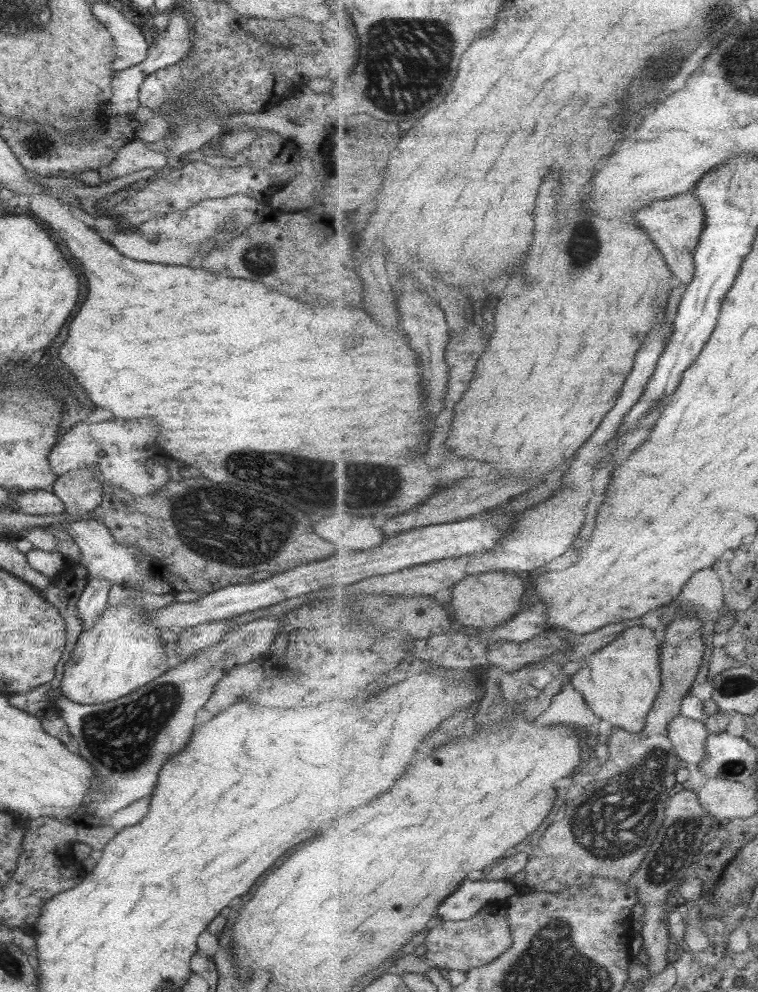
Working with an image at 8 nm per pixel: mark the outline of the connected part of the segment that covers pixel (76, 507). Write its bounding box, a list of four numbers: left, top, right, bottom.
[50,469,102,524]

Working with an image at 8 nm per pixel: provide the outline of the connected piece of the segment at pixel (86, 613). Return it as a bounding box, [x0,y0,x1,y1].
[76,578,109,628]

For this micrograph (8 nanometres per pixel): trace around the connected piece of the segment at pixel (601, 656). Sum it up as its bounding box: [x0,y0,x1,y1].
[570,626,664,734]

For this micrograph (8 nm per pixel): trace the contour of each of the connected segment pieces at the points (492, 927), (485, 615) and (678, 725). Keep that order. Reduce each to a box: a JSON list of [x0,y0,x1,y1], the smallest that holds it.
[[426,912,514,974],[450,571,525,631],[669,716,710,765]]

